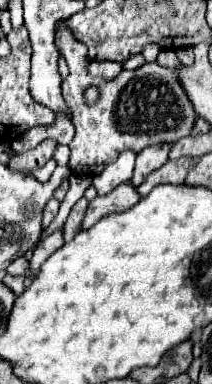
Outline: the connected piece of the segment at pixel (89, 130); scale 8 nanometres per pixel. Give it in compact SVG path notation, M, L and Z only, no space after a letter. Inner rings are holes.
M67 19L55 23L55 47L69 65L69 75L63 79L63 99L75 125L75 135L69 145L71 171L95 175L111 165L119 153L127 149L141 151L149 145L175 143L181 137L191 135L195 111L191 109L191 103L187 101L187 95L183 93L179 79L171 69L165 69L159 63L145 63L135 71L121 71L111 81L103 77L91 77L87 71L87 47L75 39L65 21ZM87 85L97 85L101 91L99 101L93 107L85 105L83 99L83 89L87 89Z

